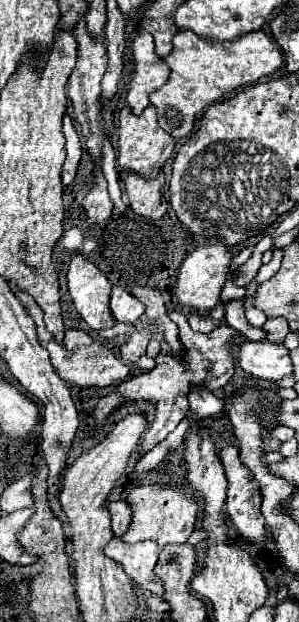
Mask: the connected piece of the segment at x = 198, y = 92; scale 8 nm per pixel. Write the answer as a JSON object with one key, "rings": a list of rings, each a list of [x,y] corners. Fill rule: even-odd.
{"rings":[[[180,30],[174,36],[174,50],[166,58],[170,66],[168,82],[150,94],[150,102],[158,108],[158,124],[174,138],[192,134],[192,126],[210,104],[222,100],[222,96],[258,82],[264,76],[272,76],[282,68],[282,52],[276,42],[262,30],[244,34],[232,42],[206,42],[192,30]]]}

